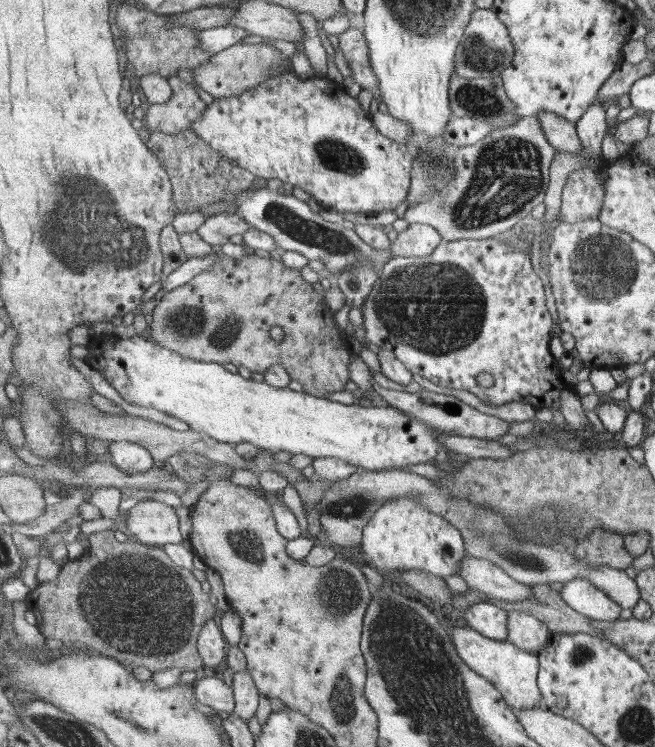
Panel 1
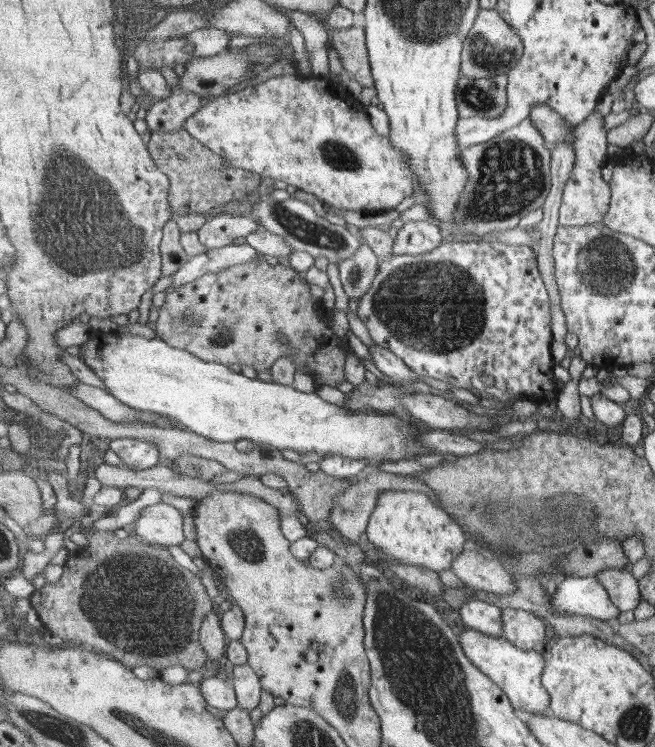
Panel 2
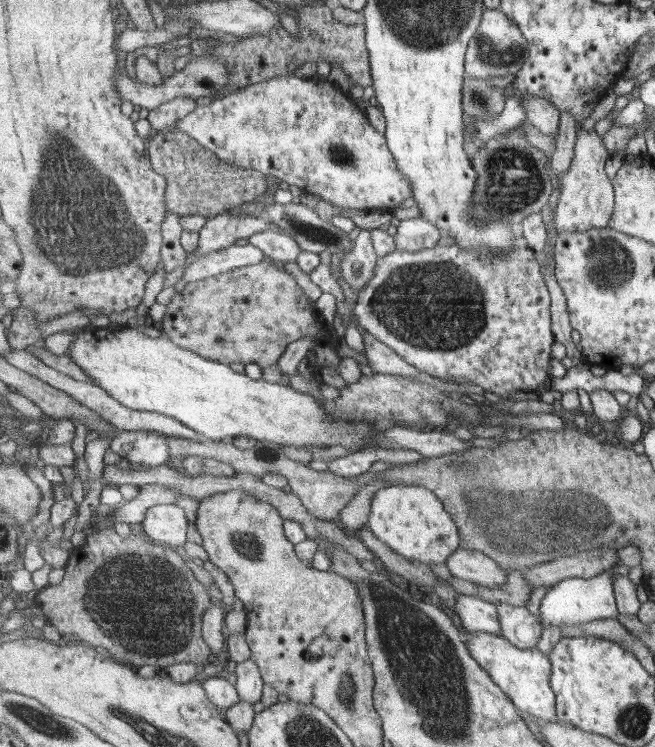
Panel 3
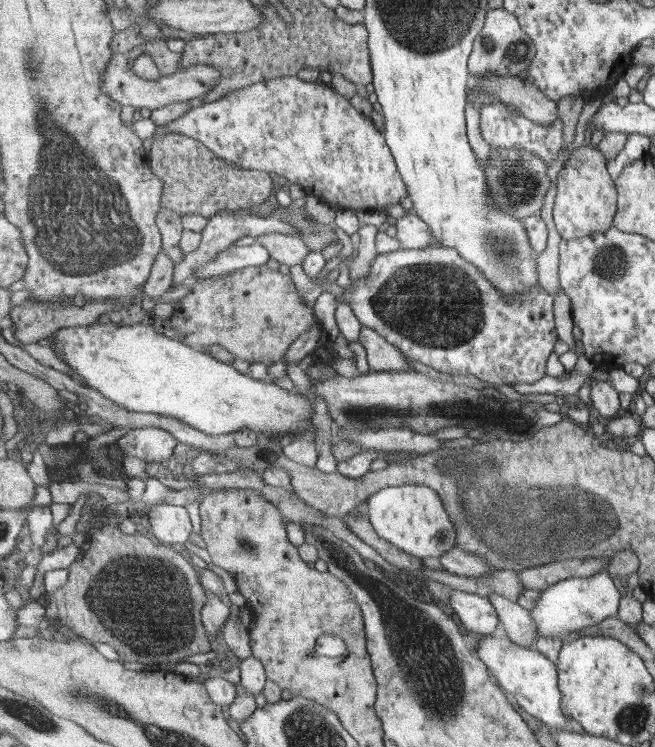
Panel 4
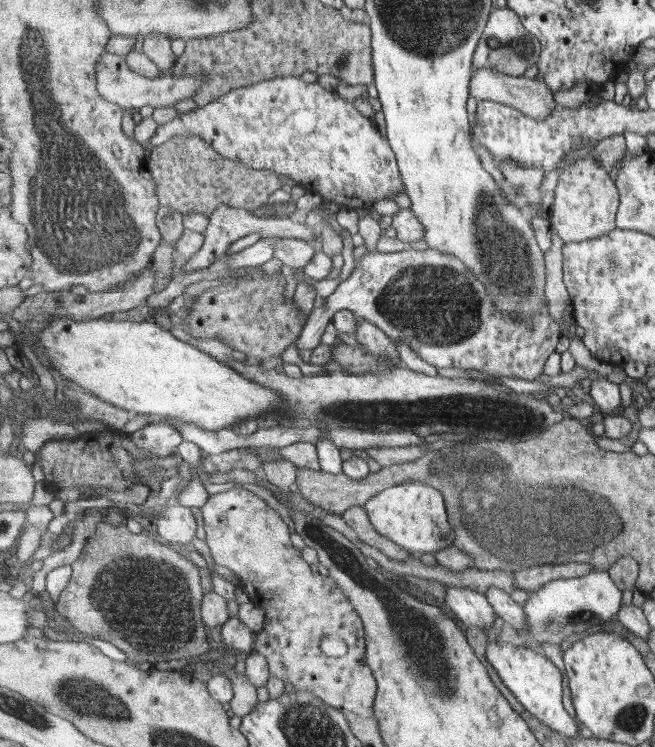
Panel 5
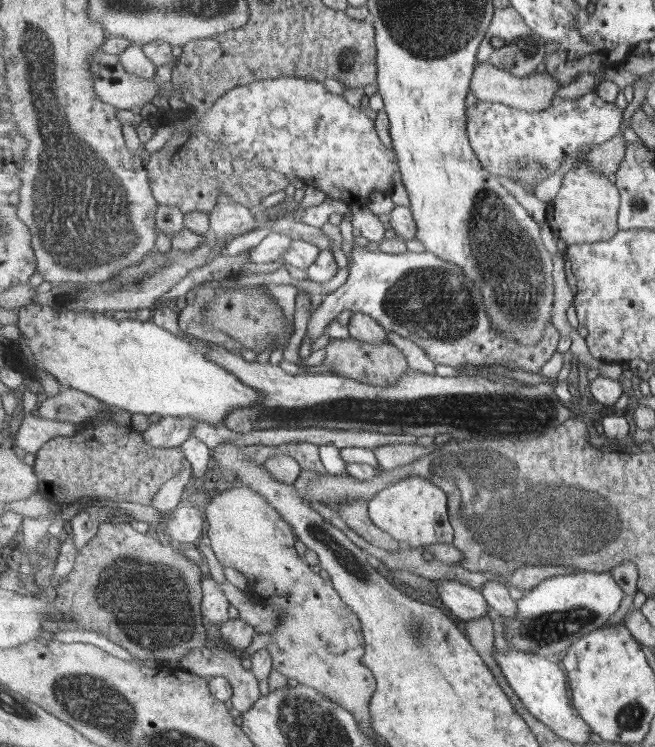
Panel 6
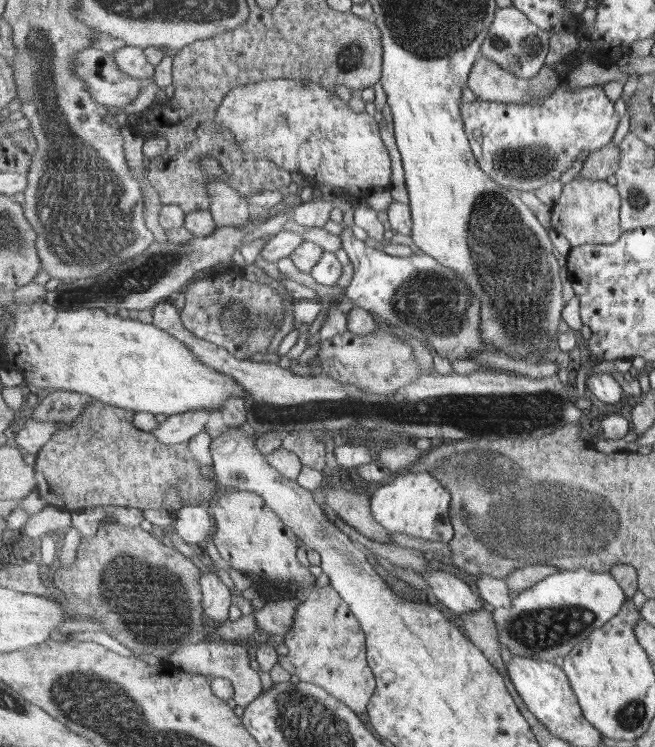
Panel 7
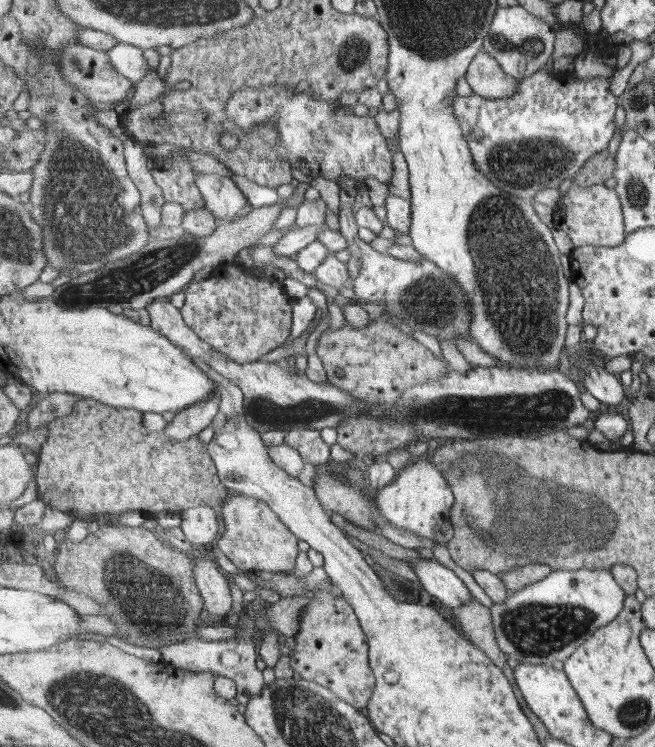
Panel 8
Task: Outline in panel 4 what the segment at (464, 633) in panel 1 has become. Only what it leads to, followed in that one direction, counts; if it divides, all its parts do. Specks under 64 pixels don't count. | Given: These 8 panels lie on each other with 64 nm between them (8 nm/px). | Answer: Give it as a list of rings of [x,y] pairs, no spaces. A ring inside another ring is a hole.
[[[483,635],[480,645],[475,650],[479,660],[489,669],[490,675],[495,676],[499,686],[514,701],[519,703],[529,714],[545,722],[550,728],[561,730],[576,728],[567,719],[562,707],[562,690],[559,684],[559,672],[555,662],[541,654],[536,648],[524,647],[514,643],[510,638],[495,638]]]

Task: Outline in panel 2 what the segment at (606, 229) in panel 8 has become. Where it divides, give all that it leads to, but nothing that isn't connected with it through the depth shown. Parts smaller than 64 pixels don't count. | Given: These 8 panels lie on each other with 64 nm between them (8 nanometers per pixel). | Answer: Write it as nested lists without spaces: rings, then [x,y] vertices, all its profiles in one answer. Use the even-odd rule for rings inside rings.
[[[593,111],[587,120],[573,130],[576,161],[564,189],[560,206],[560,226],[582,226],[584,228],[588,225],[599,224],[604,222],[609,212],[612,203],[611,186],[609,179],[605,177],[603,166],[609,159],[610,142],[608,131],[603,126],[603,118],[599,112]]]

